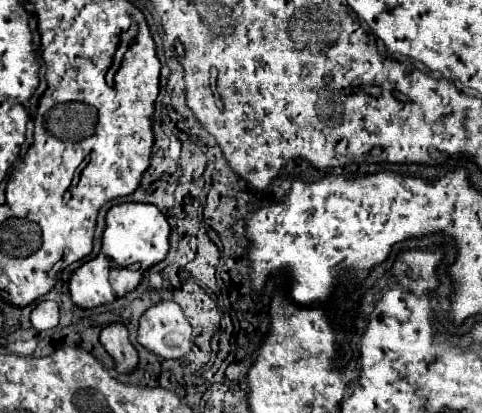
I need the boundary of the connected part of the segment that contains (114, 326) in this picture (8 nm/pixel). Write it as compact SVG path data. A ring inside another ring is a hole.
M111 322L101 330L101 344L105 350L113 356L115 366L119 372L133 370L137 366L137 352L133 344L129 342L129 332L125 324L121 322Z

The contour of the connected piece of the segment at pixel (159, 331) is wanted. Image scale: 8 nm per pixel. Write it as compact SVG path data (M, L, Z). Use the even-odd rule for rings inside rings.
M173 300L151 306L139 320L137 342L161 358L181 358L189 352L191 324Z

